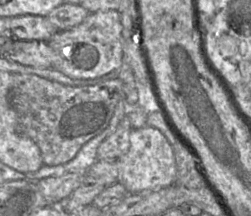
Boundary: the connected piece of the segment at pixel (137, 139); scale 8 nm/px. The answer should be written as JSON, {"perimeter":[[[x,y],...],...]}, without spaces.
{"perimeter":[[[147,124],[133,129],[129,136],[129,149],[119,158],[119,182],[129,194],[168,187],[176,182],[176,178],[175,156],[167,138]]]}

